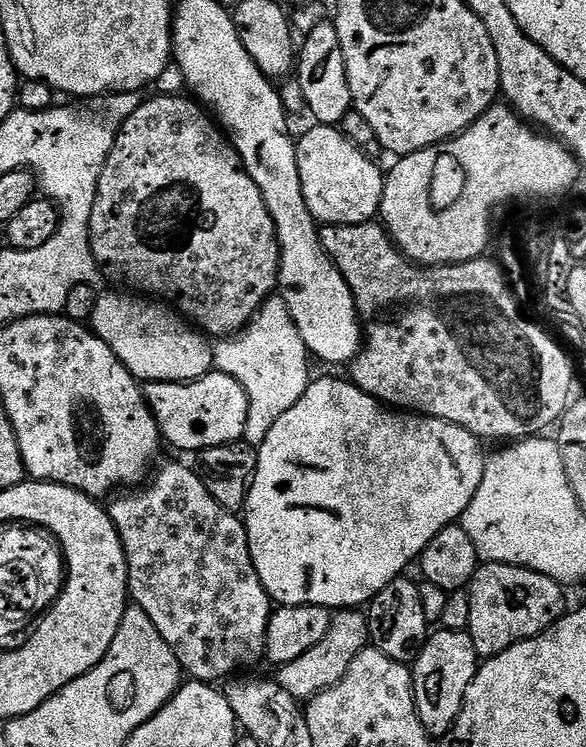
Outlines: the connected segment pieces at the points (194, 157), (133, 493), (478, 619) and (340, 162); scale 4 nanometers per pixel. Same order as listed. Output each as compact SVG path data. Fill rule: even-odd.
M156 96L153 100L138 105L119 125L116 141L100 175L94 214L90 218L92 253L97 269L106 279L116 283L113 285L167 302L209 337L232 338L252 323L252 318L260 311L260 307L277 291L280 279L280 238L276 233L274 218L266 206L266 198L262 198L262 190L254 186L254 178L250 178L231 140L222 131L219 123L195 99L185 96Z
M161 463L155 469L154 475L143 486L117 495L111 501L113 504L109 503L107 505L108 517L114 522L114 526L118 530L118 538L122 542L124 553L126 554L126 562L128 563L128 595L135 607L146 610L146 615L150 617L150 622L154 622L158 634L162 634L162 638L166 638L166 646L170 646L170 650L174 650L181 669L191 679L205 682L220 682L216 680L224 679L224 681L227 681L239 673L236 672L239 668L252 668L260 659L262 661L265 659L268 620L272 617L274 604L269 597L268 591L265 590L258 578L258 570L254 570L250 532L246 527L245 521L243 524L239 520L241 517L237 513L227 512L212 497L210 490L206 490L206 486L200 481L199 471L192 469L191 472L184 464L163 464Z
M481 563L466 591L470 598L467 633L480 658L497 656L518 642L542 634L550 625L558 623L566 612L565 589L557 580L509 564Z
M317 123L304 137L296 140L296 157L298 158L298 178L302 178L302 194L310 214L324 226L347 226L350 224L367 224L380 211L384 193L385 173L380 172L380 164L371 160L354 142L344 137L339 127L328 127Z

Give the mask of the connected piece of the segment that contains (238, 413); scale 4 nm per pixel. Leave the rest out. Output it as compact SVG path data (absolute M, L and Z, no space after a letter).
M215 370L201 380L148 382L143 385L148 409L160 427L160 435L184 452L199 454L205 448L237 443L246 430L246 390L234 378Z

